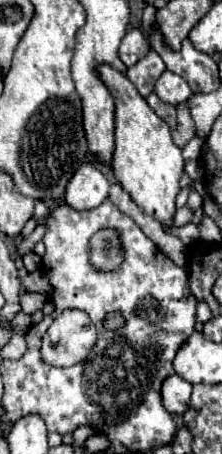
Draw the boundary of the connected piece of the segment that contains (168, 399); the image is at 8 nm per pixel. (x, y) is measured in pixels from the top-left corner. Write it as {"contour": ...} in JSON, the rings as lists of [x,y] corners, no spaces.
{"contour":[[[171,375],[163,381],[163,389],[161,389],[161,397],[163,397],[163,405],[169,413],[177,413],[183,415],[187,405],[189,405],[189,397],[191,397],[191,385],[181,379],[179,375]]]}

